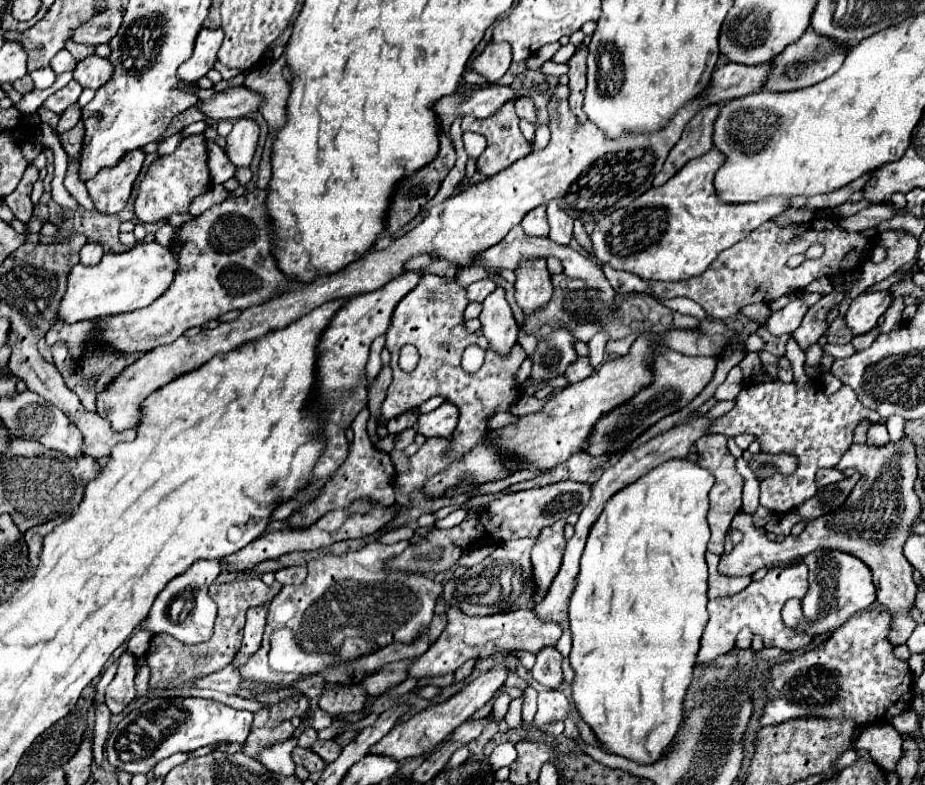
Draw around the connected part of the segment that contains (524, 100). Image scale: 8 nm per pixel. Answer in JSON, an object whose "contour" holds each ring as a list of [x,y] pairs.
{"contour":[[[521,96],[521,98],[517,98],[517,102],[515,102],[515,110],[517,110],[517,114],[519,114],[519,118],[525,118],[525,120],[529,120],[529,122],[535,122],[535,106],[533,106],[533,100],[529,98],[529,96]]]}

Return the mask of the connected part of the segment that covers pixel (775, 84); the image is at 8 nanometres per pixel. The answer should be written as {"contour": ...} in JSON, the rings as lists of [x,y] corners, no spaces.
{"contour":[[[807,30],[797,42],[789,44],[781,54],[777,54],[769,64],[771,64],[771,72],[763,84],[763,90],[767,92],[791,92],[791,90],[801,90],[801,88],[809,88],[813,84],[823,82],[825,78],[829,78],[833,72],[839,70],[839,66],[845,60],[845,50],[843,44],[839,44],[833,38],[827,36],[819,36],[813,30]]]}

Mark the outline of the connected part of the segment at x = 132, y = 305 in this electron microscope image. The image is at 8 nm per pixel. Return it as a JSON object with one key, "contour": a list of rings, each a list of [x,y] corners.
{"contour":[[[151,242],[151,244],[137,244],[135,248],[123,254],[107,252],[103,254],[97,266],[77,264],[71,270],[67,292],[59,308],[59,318],[71,324],[77,320],[93,320],[149,306],[159,296],[163,296],[165,290],[171,286],[179,266],[177,258],[179,256],[175,256],[175,252],[171,252],[169,248]]]}

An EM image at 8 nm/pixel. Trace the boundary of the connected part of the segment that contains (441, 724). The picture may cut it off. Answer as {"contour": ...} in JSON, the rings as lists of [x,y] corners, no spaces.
{"contour":[[[507,652],[503,656],[503,660],[499,660],[493,668],[489,668],[487,672],[483,672],[481,676],[477,676],[475,680],[471,680],[465,688],[461,688],[455,696],[451,696],[447,702],[439,702],[435,706],[429,706],[417,714],[413,714],[407,722],[399,722],[395,724],[395,728],[383,736],[369,752],[379,752],[379,754],[389,754],[395,760],[403,760],[403,758],[415,758],[415,756],[423,756],[427,752],[431,752],[435,746],[439,746],[441,742],[445,742],[445,738],[459,726],[463,724],[467,718],[471,718],[479,708],[483,708],[493,696],[495,692],[505,684],[509,670],[505,666],[507,656],[511,656],[511,652]]]}

